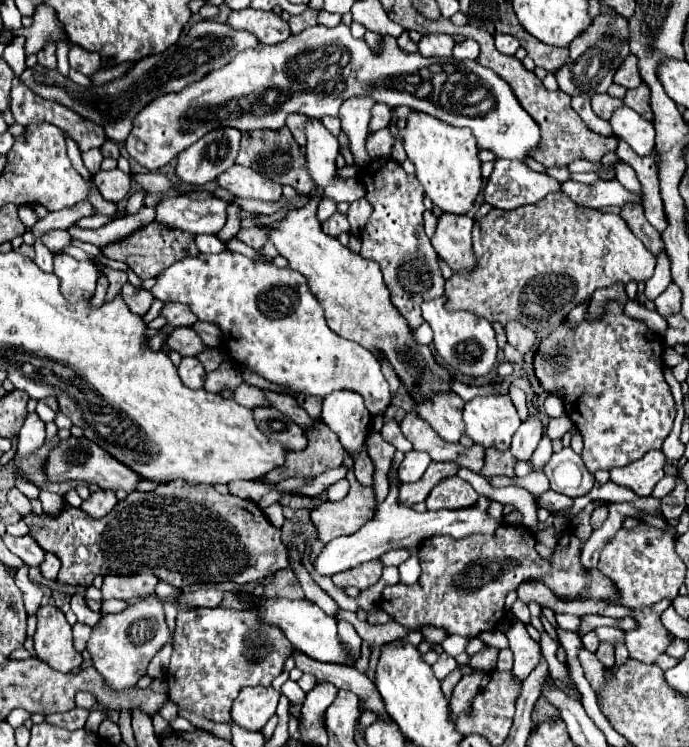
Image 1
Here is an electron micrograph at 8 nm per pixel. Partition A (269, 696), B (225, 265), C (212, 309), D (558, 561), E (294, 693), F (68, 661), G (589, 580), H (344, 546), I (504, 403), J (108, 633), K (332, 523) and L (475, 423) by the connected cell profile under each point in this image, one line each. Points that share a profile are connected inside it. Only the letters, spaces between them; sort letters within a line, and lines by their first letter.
A
B C
D G
E
F
H
I L
J
K

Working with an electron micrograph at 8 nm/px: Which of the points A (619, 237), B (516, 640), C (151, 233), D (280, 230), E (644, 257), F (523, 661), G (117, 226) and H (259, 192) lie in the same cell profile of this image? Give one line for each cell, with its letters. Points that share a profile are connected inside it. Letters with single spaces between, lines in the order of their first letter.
A E
B F
C
D
G
H

